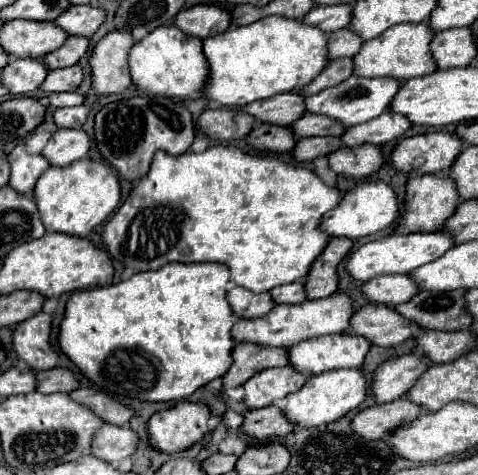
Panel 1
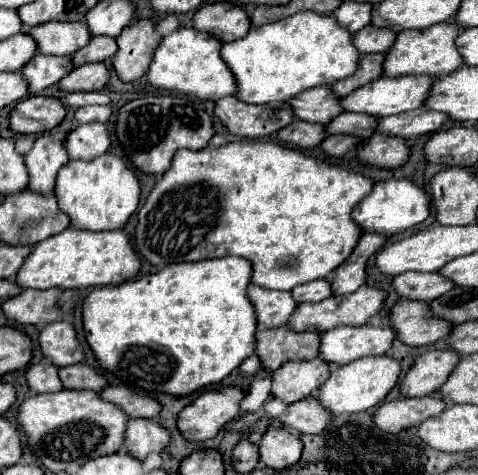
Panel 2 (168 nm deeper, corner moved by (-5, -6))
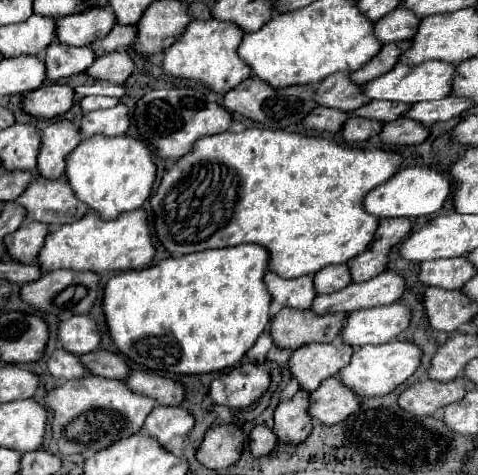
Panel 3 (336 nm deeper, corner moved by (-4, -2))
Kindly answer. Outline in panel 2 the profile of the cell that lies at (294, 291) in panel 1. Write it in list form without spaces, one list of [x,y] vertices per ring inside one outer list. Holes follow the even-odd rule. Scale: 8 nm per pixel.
[[[326,278],[312,280],[312,282],[306,282],[298,288],[294,288],[292,296],[298,304],[300,302],[320,302],[320,300],[326,300],[332,296],[332,286],[330,286],[330,280],[326,280]]]

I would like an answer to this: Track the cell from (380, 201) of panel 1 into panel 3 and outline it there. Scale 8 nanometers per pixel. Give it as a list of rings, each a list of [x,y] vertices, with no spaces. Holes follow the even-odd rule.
[[[411,166],[411,168],[399,170],[387,182],[373,188],[365,196],[363,208],[365,208],[365,212],[369,212],[369,214],[373,214],[377,218],[417,218],[417,216],[427,216],[427,214],[439,212],[443,208],[443,204],[445,204],[445,200],[449,196],[449,190],[451,190],[449,180],[441,172],[437,172],[435,168]]]

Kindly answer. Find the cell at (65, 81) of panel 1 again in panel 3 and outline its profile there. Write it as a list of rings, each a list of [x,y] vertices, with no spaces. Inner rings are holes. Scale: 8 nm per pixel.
[[[111,52],[95,58],[95,62],[85,70],[87,76],[95,80],[107,80],[111,84],[123,84],[133,72],[133,60],[127,52]]]

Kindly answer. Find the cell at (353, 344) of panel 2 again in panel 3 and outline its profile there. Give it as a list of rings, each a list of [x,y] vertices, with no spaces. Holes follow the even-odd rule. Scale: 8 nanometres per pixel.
[[[399,302],[353,312],[347,316],[341,340],[353,348],[365,344],[387,344],[409,326],[409,318],[409,308]]]

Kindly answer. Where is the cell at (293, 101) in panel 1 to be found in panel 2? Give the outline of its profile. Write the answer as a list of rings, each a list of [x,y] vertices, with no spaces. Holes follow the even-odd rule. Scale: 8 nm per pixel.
[[[330,86],[310,88],[290,100],[294,114],[298,120],[306,122],[330,122],[334,116],[342,114],[344,108],[340,106],[340,98],[330,92]]]

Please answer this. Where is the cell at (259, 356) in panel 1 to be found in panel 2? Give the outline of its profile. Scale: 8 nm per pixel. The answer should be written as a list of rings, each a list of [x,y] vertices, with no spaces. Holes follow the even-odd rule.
[[[286,326],[256,332],[256,354],[264,368],[274,372],[290,360],[314,360],[320,354],[318,332],[290,332]]]

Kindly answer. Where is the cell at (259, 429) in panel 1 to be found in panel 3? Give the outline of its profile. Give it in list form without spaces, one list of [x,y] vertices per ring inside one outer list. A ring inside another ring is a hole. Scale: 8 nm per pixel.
[[[329,378],[311,392],[307,414],[321,424],[339,424],[359,408],[359,402],[361,400],[357,400],[349,388],[341,388],[341,384],[337,384],[337,378]]]

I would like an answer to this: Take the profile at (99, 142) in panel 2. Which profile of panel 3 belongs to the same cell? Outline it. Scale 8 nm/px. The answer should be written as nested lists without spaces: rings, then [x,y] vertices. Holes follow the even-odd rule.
[[[117,104],[115,108],[109,110],[89,112],[81,118],[79,124],[79,132],[83,138],[91,138],[95,134],[119,136],[125,134],[127,128],[129,128],[129,114],[127,114],[127,106],[123,104]]]

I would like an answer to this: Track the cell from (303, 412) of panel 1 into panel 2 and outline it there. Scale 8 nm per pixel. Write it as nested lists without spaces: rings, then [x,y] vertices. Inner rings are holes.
[[[364,356],[362,360],[354,360],[350,364],[344,364],[340,368],[334,368],[330,378],[320,386],[316,398],[322,402],[324,408],[328,408],[334,416],[346,414],[346,412],[362,412],[376,404],[380,404],[388,392],[396,386],[400,378],[402,366],[392,356]]]

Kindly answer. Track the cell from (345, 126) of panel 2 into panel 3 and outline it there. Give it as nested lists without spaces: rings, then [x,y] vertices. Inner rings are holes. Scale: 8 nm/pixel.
[[[371,100],[363,108],[357,108],[355,112],[349,112],[349,114],[359,116],[359,118],[367,118],[367,120],[379,120],[379,122],[385,124],[385,122],[397,120],[407,108],[409,108],[409,104],[401,104],[401,102]]]

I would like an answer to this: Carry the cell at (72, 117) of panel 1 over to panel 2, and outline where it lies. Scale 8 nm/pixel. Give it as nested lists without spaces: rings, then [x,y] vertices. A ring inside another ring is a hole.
[[[84,106],[76,110],[76,120],[80,124],[106,122],[112,116],[112,106]]]

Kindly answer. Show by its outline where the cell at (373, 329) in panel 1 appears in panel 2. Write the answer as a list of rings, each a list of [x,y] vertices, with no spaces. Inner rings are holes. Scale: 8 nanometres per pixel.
[[[400,300],[390,314],[392,328],[396,330],[398,338],[410,346],[426,346],[442,340],[450,334],[452,324],[438,320],[430,312],[428,302],[420,300]]]

